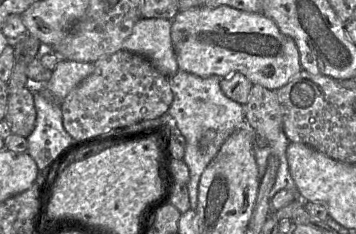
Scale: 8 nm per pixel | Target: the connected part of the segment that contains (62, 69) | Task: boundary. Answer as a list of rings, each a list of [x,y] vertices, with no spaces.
[[[63,60],[53,70],[46,88],[56,100],[63,101],[93,71],[94,64],[91,62]]]

